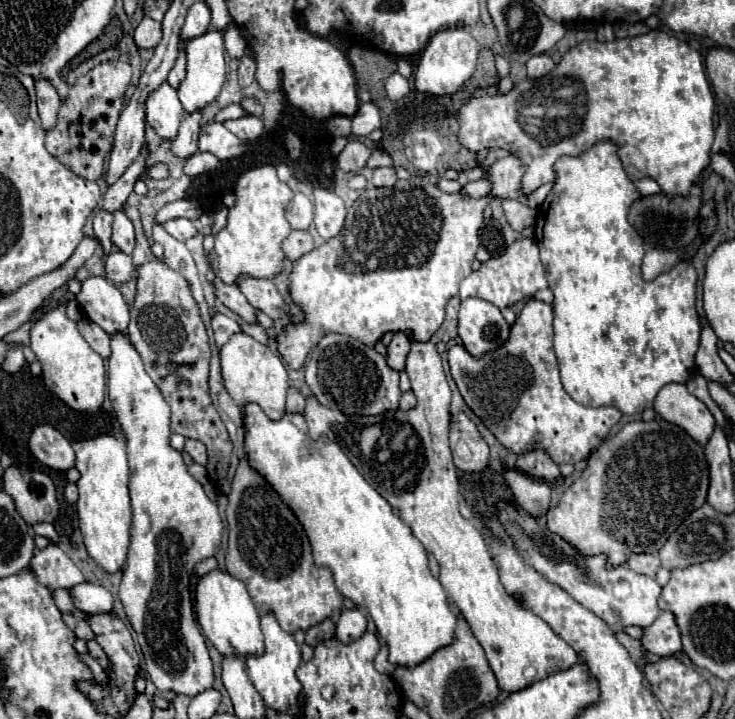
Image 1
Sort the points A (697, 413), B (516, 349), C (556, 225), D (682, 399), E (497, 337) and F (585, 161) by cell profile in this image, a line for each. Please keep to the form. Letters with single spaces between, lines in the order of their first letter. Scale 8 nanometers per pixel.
A D
B
C F
E

